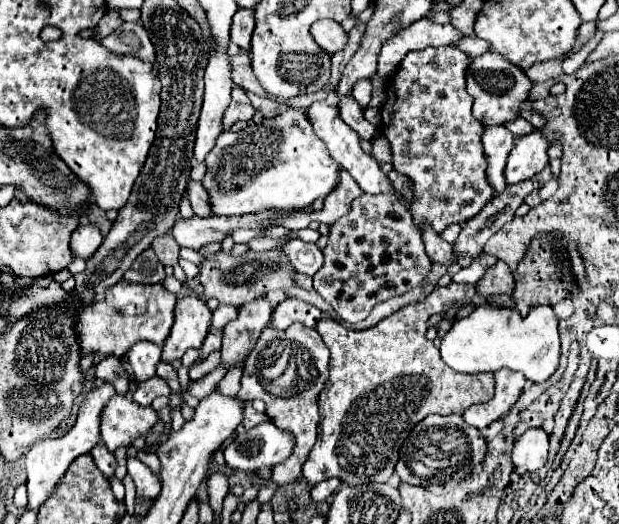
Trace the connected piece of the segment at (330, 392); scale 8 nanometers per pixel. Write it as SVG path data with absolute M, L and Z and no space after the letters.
M449 283L447 287L435 287L429 297L419 303L407 305L393 313L389 319L379 321L375 327L365 331L347 329L339 321L331 317L323 317L317 323L317 331L331 351L329 359L329 381L319 395L319 413L321 421L317 425L317 443L313 445L305 465L303 477L309 485L317 485L333 475L341 475L341 481L349 485L363 485L363 483L385 483L395 471L395 463L399 459L399 449L409 435L409 431L423 421L423 417L437 413L437 415L451 415L463 413L467 407L475 403L485 403L493 397L493 373L455 373L447 367L439 355L439 349L425 339L427 321L435 313L445 313L453 305L487 305L485 297L475 295L473 285Z

